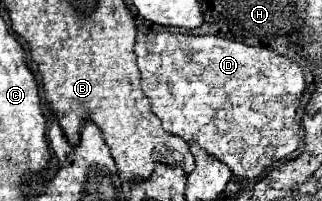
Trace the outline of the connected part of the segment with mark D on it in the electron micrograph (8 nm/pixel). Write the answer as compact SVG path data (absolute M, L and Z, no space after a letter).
M149 32L147 36L137 36L135 54L143 78L141 88L151 102L151 110L163 122L163 128L185 142L197 142L207 154L227 164L237 178L255 180L267 174L275 162L289 158L297 150L301 142L297 108L305 92L303 68L297 62L271 50L219 36L191 36L179 32Z

